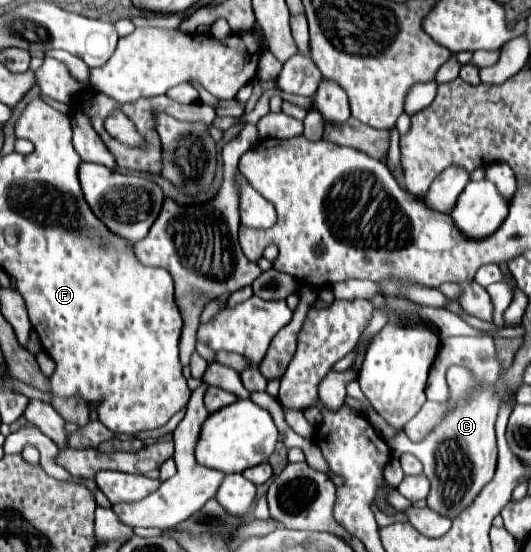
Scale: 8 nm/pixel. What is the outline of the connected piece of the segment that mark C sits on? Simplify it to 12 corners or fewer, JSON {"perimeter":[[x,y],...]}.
{"perimeter":[[448,337],[434,363],[474,385],[412,453],[452,519],[494,477],[502,367],[494,339]]}

